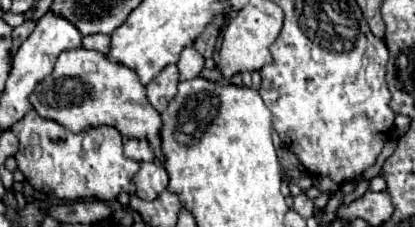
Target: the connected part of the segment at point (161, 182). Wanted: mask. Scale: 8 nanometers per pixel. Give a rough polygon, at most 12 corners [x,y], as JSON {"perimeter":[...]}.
{"perimeter":[[140,163],[134,175],[136,195],[156,199],[168,185],[158,163]]}

